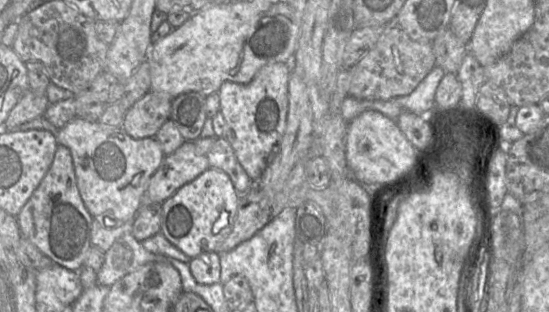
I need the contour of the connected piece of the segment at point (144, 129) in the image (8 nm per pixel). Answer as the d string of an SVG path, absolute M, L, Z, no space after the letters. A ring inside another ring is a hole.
M149 91L128 109L122 128L134 139L155 137L162 125L170 119L172 100L173 97L168 93Z

